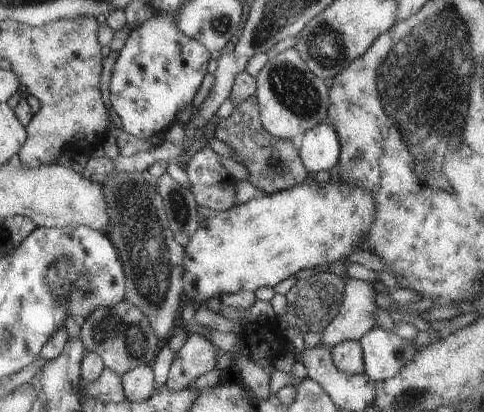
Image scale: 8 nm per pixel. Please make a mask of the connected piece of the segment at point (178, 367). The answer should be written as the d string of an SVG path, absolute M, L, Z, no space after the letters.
M189 335L177 355L173 356L165 388L170 391L186 389L196 377L216 367L219 351L204 335Z

